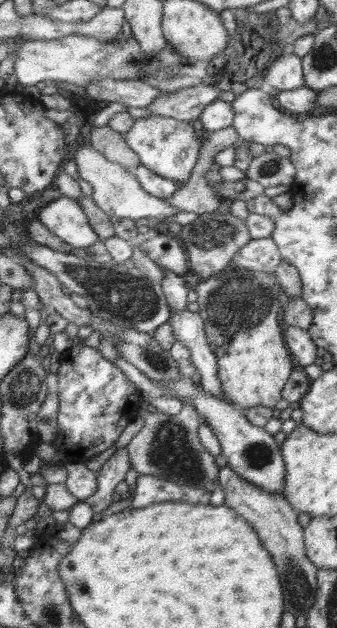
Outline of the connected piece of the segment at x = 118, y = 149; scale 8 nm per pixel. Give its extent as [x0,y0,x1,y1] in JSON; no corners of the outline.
[90,125,139,171]

